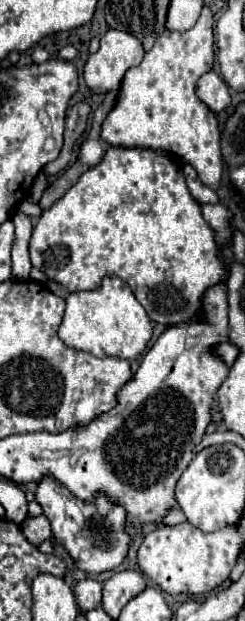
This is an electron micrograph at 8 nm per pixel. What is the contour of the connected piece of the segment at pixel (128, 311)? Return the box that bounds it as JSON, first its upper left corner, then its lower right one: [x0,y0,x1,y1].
[59,278,153,360]

